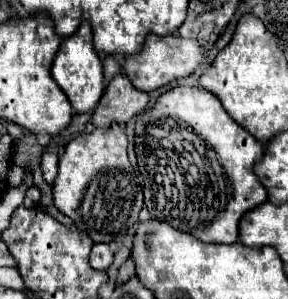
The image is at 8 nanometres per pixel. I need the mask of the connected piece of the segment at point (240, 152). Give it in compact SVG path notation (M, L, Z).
M176 86L164 92L156 106L138 118L136 156L138 168L144 176L144 204L152 218L166 222L176 230L188 232L202 242L238 242L240 218L268 200L268 190L254 174L254 164L262 160L264 146L224 112L214 94L200 86Z

